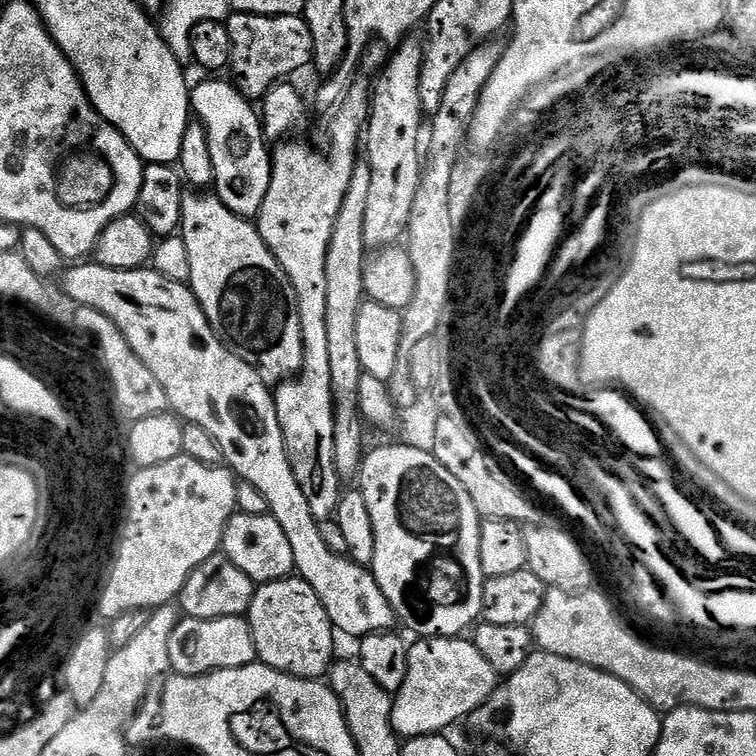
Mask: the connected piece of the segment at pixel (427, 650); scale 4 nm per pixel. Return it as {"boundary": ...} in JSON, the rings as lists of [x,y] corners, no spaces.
{"boundary":[[[429,636],[415,642],[408,650],[406,678],[392,697],[392,728],[401,738],[443,733],[463,716],[471,717],[498,687],[496,671],[471,639]]]}

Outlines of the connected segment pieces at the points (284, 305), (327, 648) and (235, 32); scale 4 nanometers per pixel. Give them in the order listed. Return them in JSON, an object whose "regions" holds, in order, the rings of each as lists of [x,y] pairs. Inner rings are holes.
{"regions":[[[[188,190],[182,198],[178,234],[186,246],[186,258],[190,258],[190,278],[186,283],[196,295],[214,334],[265,381],[283,382],[295,376],[304,365],[304,339],[296,313],[296,296],[292,293],[290,278],[286,278],[286,270],[282,270],[278,258],[270,254],[255,223],[236,216],[215,196]]],[[[293,574],[285,580],[272,580],[257,587],[246,617],[254,634],[259,663],[303,680],[327,677],[334,663],[337,633],[318,594],[306,581]]],[[[236,12],[229,15],[226,23],[232,47],[231,79],[246,97],[263,98],[281,78],[312,64],[310,26],[306,26],[303,15],[255,16]]]]}

